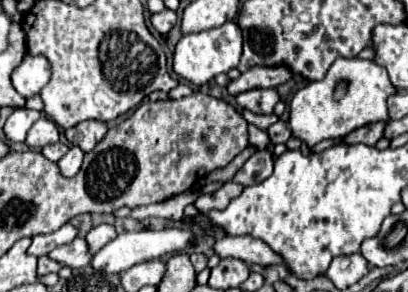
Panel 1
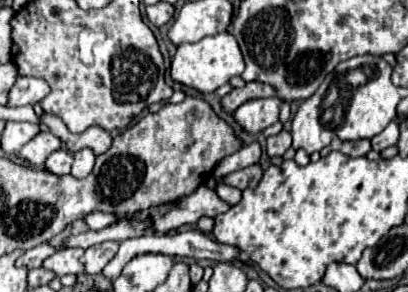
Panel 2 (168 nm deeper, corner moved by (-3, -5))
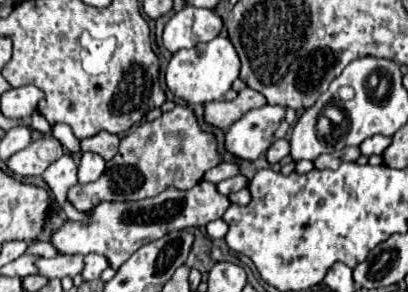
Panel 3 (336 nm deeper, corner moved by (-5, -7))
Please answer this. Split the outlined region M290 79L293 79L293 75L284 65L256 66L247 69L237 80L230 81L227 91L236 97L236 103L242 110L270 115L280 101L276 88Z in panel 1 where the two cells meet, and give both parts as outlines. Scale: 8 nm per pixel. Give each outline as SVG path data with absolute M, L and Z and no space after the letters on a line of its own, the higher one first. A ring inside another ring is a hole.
M284 65L276 67L256 66L247 69L237 80L230 81L227 91L230 95L239 95L251 89L277 88L280 84L293 79L293 75Z
M276 88L251 89L236 95L236 103L242 110L253 111L261 115L273 114L274 106L280 101Z

